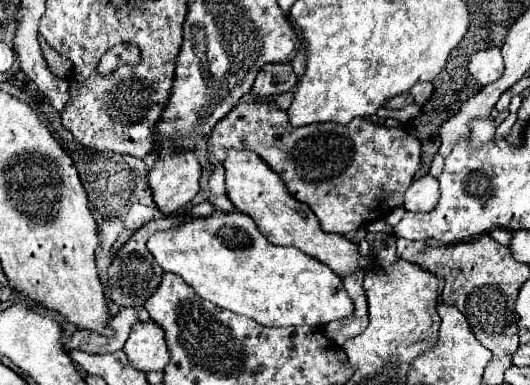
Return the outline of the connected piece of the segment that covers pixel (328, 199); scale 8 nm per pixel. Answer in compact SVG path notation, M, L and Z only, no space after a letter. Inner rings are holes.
M240 101L212 129L208 139L212 171L224 165L228 149L254 151L280 175L290 195L316 213L320 227L336 235L356 231L364 223L384 219L388 211L402 207L404 191L420 169L420 141L402 127L388 129L366 119L354 119L348 125L326 123L294 129L284 109L258 101Z

